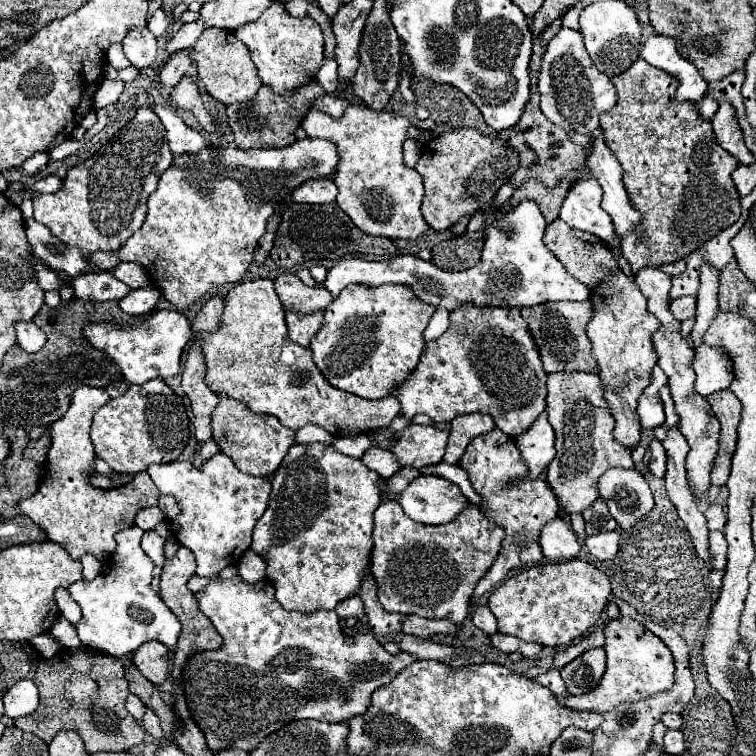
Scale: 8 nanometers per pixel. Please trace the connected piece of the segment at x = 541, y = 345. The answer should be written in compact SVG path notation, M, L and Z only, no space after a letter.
M545 302L531 308L521 308L521 316L527 320L529 330L537 342L543 370L553 372L599 372L597 362L591 356L591 342L585 334L589 318L593 316L593 306L585 302Z

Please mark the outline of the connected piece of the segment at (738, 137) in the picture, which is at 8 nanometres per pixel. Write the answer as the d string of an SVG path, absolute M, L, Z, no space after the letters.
M721 102L717 114L713 116L713 130L717 142L731 154L735 156L741 164L753 164L755 158L749 152L749 148L743 142L743 132L741 126L735 118L735 108L729 102Z

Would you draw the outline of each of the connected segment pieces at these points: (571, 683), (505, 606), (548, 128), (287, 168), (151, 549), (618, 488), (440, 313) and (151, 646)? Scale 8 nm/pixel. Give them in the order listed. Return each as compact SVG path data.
M591 648L561 668L561 678L569 694L587 694L597 688L605 672L605 660L603 648Z
M569 560L569 562L545 562L531 566L511 578L507 578L499 588L489 596L489 608L497 618L497 626L501 634L517 636L525 642L537 642L541 646L567 646L585 636L585 632L595 626L603 608L609 602L611 584L605 572L595 568L585 560Z
M539 36L533 40L533 54L531 54L531 68L529 68L529 76L531 76L531 100L525 106L525 112L521 116L521 120L507 132L509 144L513 148L519 150L519 170L515 172L515 176L511 176L511 180L515 182L515 186L519 186L521 182L525 182L529 176L537 176L537 180L545 182L545 184L557 184L557 180L561 178L571 178L573 170L579 170L585 174L585 156L587 152L573 144L567 136L567 132L563 128L553 126L545 114L539 110L539 92L537 92L537 78L539 78L539 64L541 64L541 56L543 56L543 48L539 44Z
M299 140L287 148L279 150L239 150L239 148L223 148L223 146L207 146L197 154L181 154L173 160L173 164L161 174L159 188L147 200L147 216L143 226L121 246L117 252L93 252L83 256L79 248L63 244L57 236L49 232L47 226L35 222L33 218L25 220L25 234L33 248L33 254L43 260L49 268L61 270L67 276L81 276L91 270L113 270L119 262L137 262L141 264L153 284L161 290L165 300L175 306L179 312L189 312L201 298L211 294L217 286L237 284L247 268L253 262L253 252L257 248L259 238L265 234L267 220L271 210L283 202L293 188L303 184L309 178L329 176L337 170L339 156L337 148L325 140Z
M153 530L145 532L143 538L141 538L141 548L153 560L155 566L163 566L165 564L163 546L165 546L165 540L161 536L157 536L157 532L153 532Z
M613 468L599 480L599 496L605 500L619 530L629 530L653 508L647 480L635 468Z
M437 308L429 320L429 326L423 332L425 342L431 342L431 340L437 340L439 336L443 336L447 326L449 326L449 312L445 312L445 308Z
M157 640L145 642L133 654L133 664L143 672L143 676L147 680L151 680L155 686L159 686L159 684L163 684L163 680L169 674L169 652Z

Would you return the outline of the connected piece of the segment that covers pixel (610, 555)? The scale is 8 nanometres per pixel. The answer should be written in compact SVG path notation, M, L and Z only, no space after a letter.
M619 530L587 536L585 546L597 560L613 560L619 550Z

